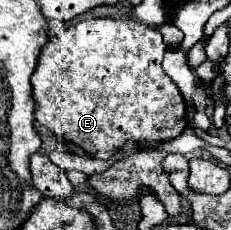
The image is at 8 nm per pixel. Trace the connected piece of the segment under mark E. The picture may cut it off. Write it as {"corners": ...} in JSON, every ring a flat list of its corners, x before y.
{"corners":[[88,18,88,20,80,20,80,22,76,22,74,26,70,26,66,32,62,32,58,38,54,38,52,42,48,42,46,48,42,50,40,60,38,60,38,68,36,68,36,72,32,74,32,98,34,98,34,102,36,102,36,112,34,112,36,120,38,120,42,126,46,126,58,140,70,140,70,142,74,142,76,146,80,146,80,148,82,148,86,154,90,154,92,158,108,160,110,156,118,154,120,148,122,148,128,140,134,140,134,142,140,144,140,152,122,158,120,162,116,162,116,164,114,164,110,170,106,170,104,174,94,174,94,176,90,176,90,186,92,186,98,194,108,196,108,198,114,198,114,200,130,200,130,198,138,198,138,196,140,196,140,186,144,184,144,186,150,186,150,188,156,192,156,196,164,202,168,214,178,214,178,212,180,212,180,196,178,196,178,192,172,188,172,184,170,184,170,180,168,180,168,176,166,176,166,172,164,172,164,168,162,168,162,164,160,164,160,158,164,158,164,156,168,154,168,152,160,150,160,144,162,144,164,140,170,140,170,138,174,138,174,136,178,136,178,134,184,132,184,128,186,128,186,100,182,98,182,94,180,94,178,86,174,84,174,80,162,70,162,58,164,58,164,52,166,52,166,50,168,50,168,46,166,46,166,42,164,42,164,38,162,38,162,34,160,34,160,30,158,30,156,26,140,24,140,22,134,22,134,20,114,20,114,18]]}

